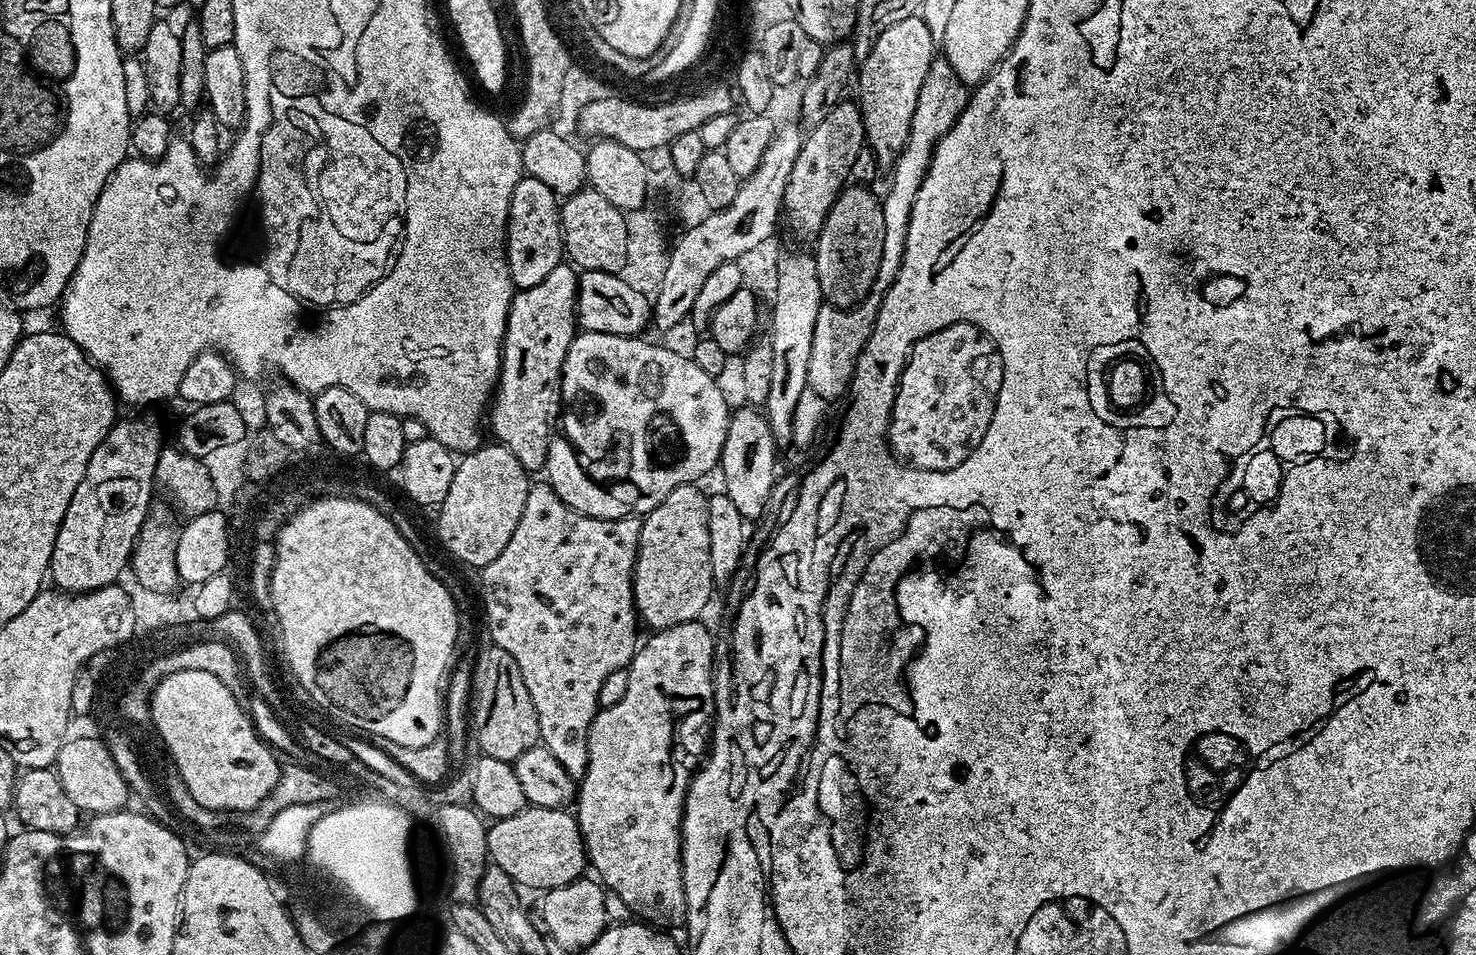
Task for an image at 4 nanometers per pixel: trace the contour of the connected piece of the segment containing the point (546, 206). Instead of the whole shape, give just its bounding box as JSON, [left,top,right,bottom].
[506,174,565,290]

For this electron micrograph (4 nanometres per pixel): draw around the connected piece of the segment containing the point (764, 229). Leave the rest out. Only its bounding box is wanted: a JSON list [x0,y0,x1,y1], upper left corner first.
[650,126,803,332]

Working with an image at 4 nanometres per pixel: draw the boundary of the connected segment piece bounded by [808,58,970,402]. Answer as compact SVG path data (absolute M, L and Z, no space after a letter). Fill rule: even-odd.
M943 58L933 59L926 80L922 82L922 90L918 90L918 106L914 106L914 118L910 121L910 136L906 138L906 144L902 146L902 150L896 156L896 163L890 169L892 185L889 186L888 193L883 193L882 196L884 215L888 218L896 216L896 228L894 224L894 234L885 236L882 242L882 262L876 271L872 291L859 304L847 310L835 306L821 306L818 310L818 320L814 322L814 340L810 346L808 359L808 388L817 392L825 402L832 402L843 392L845 395L849 391L852 377L856 374L856 359L864 351L864 344L872 333L882 298L902 266L902 254L910 226L910 210L928 173L936 143L943 138L946 130L950 130L950 126L954 126L954 122L968 104L969 95L969 85L963 84L958 74L954 74L950 62Z

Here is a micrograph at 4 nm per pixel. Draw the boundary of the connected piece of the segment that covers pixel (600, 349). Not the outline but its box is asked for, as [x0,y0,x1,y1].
[560,331,730,521]

